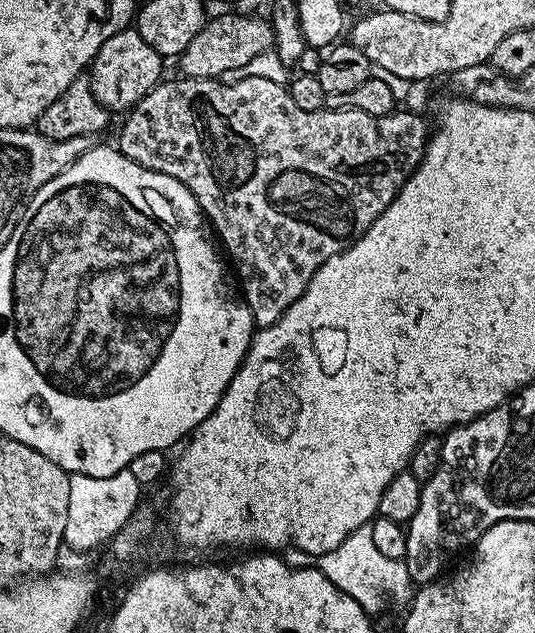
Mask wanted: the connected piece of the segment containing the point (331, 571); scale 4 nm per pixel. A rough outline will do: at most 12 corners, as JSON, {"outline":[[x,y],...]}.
{"outline":[[369,525],[313,559],[290,549],[291,567],[318,568],[367,615],[409,604],[405,562],[383,557]]}

